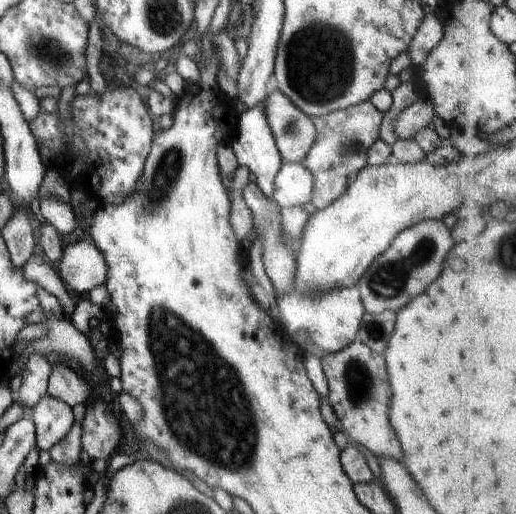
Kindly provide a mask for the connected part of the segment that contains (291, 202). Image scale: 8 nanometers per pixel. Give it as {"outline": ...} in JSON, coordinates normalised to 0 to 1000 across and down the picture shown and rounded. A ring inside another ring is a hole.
{"outline":[[[585,315],[547,317],[531,348],[529,383],[545,405],[570,405],[603,395],[607,379],[607,337],[599,337]]]}

